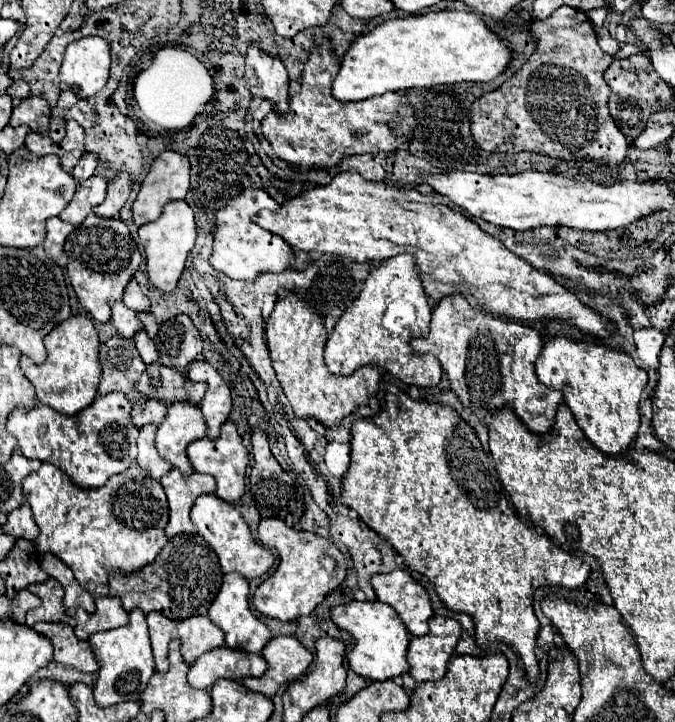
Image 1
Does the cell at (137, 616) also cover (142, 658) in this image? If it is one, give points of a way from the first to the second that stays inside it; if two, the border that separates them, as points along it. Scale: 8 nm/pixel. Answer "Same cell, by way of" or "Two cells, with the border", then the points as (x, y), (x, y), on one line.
Same cell, by way of (138, 644), (138, 659)

